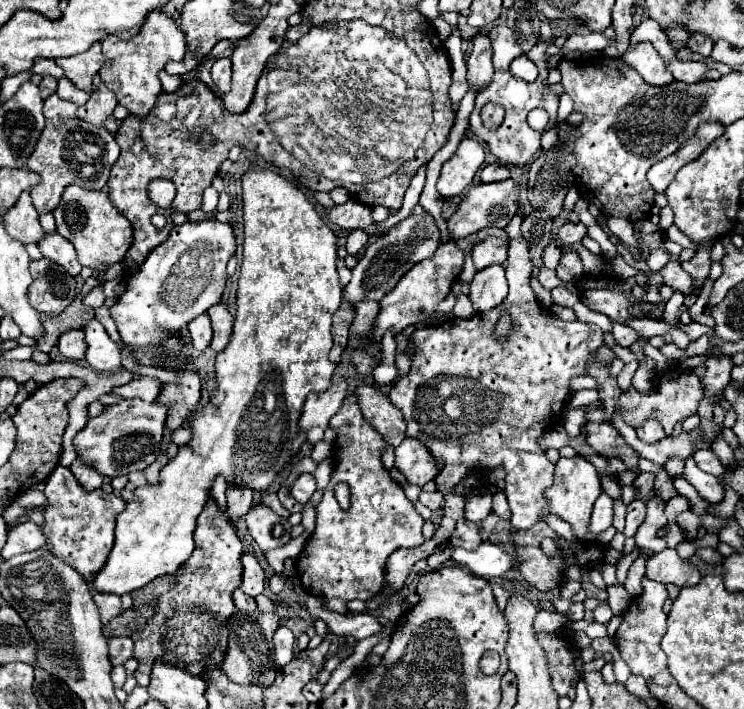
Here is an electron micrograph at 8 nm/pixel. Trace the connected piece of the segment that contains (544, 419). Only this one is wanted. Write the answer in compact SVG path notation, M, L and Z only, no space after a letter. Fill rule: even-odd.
M510 239L508 259L504 263L506 277L508 277L508 297L486 313L476 313L470 319L450 319L438 325L420 327L412 333L414 351L410 353L412 367L406 375L396 377L390 387L390 401L402 411L406 419L406 437L416 437L424 443L430 455L442 463L438 477L434 479L436 489L444 495L444 517L440 527L436 529L430 541L424 541L420 547L414 549L398 549L386 563L386 577L384 583L392 583L394 591L404 587L404 579L408 577L412 565L420 559L426 559L436 547L448 543L450 533L458 519L464 519L464 495L458 495L454 489L456 485L466 479L470 473L490 473L498 467L506 471L506 487L504 493L510 503L512 511L512 527L516 529L530 529L542 521L544 513L550 513L550 503L544 497L544 491L554 483L554 465L548 461L546 451L538 445L538 437L554 423L560 421L566 399L570 397L570 379L578 375L588 375L588 363L594 359L596 351L604 345L604 331L596 325L580 323L580 321L562 321L550 313L550 309L542 307L530 289L530 275L532 275L532 261L530 261L530 247L522 239ZM508 311L516 323L514 333L508 337L510 341L496 341L492 337L494 325L498 317Z

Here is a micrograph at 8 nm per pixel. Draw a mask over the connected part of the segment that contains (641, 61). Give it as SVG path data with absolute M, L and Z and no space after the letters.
M638 43L636 47L630 47L622 55L622 61L634 67L650 85L668 85L672 81L664 59L658 55L652 43Z

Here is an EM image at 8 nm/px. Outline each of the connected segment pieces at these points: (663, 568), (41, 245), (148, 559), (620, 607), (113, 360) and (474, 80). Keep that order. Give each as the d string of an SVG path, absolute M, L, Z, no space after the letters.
M670 547L646 559L646 577L660 583L674 583L678 587L690 587L700 581L698 569L690 561L678 557L676 549Z
M54 231L54 233L44 233L42 241L38 241L38 249L42 251L44 257L48 257L48 259L52 259L54 263L62 265L72 277L76 277L76 275L80 273L82 265L80 265L78 259L76 259L74 247L72 247L58 231Z
M250 169L242 175L242 191L244 191L244 255L242 255L242 267L240 267L240 277L238 277L238 301L236 301L236 321L234 321L234 331L230 337L230 343L226 345L226 349L222 353L216 355L216 395L210 399L210 405L204 407L204 411L200 411L192 423L192 441L188 445L182 445L178 455L160 471L160 481L154 487L140 487L136 489L136 497L134 501L130 501L126 505L126 509L116 517L116 541L114 547L106 559L106 565L94 575L94 589L98 593L114 593L114 595L124 595L124 593L132 593L144 585L148 585L152 579L166 575L166 573L174 573L194 551L194 541L192 541L192 533L196 527L196 517L200 515L200 511L204 509L204 503L210 495L210 487L216 475L224 475L228 483L238 483L238 485L248 485L254 491L266 491L276 475L284 469L284 465L290 461L290 457L300 449L300 445L304 443L304 433L298 427L298 419L304 407L304 401L308 397L308 393L312 391L326 391L332 385L332 373L334 373L334 363L328 361L328 353L332 349L332 335L330 335L330 325L332 325L332 315L334 311L340 307L342 301L342 287L340 287L340 279L338 279L338 269L336 269L336 259L338 259L338 237L336 233L328 227L328 223L324 221L318 205L314 205L308 195L292 181L288 181L286 177L274 173L272 169Z
M612 585L606 589L606 593L608 593L608 605L614 611L614 615L622 615L630 605L628 591L622 585Z
M96 317L86 319L82 325L86 341L86 363L96 371L114 371L120 365L120 347L108 337Z
M482 35L480 39L472 39L474 49L468 57L468 83L476 87L476 91L486 85L492 75L492 41L488 35Z

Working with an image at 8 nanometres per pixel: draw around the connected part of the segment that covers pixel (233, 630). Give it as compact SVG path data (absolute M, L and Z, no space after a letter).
M260 611L256 615L240 615L234 613L228 621L226 627L230 631L228 635L228 649L224 655L222 671L234 681L242 685L262 685L268 687L272 685L276 677L276 665L274 665L274 651L272 651L272 635L276 627L280 625L280 619L276 613L266 613Z

